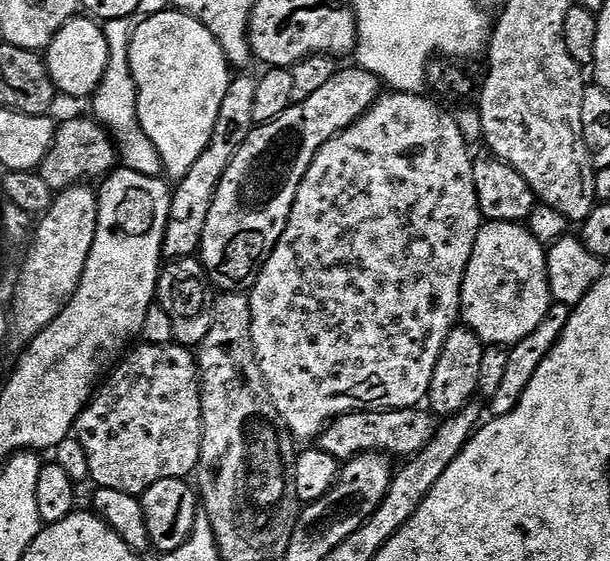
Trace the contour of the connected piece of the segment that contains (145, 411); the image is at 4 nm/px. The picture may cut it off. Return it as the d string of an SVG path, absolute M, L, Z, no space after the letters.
M174 342L170 344L144 344L132 347L110 369L109 375L100 383L97 391L90 397L89 403L84 407L83 413L77 418L73 434L85 446L85 455L89 458L90 483L95 488L108 488L109 490L125 490L131 496L142 497L153 482L161 482L165 478L182 480L190 477L198 469L199 455L201 454L201 438L203 437L203 415L201 414L201 394L199 393L199 366L197 356L190 347Z

